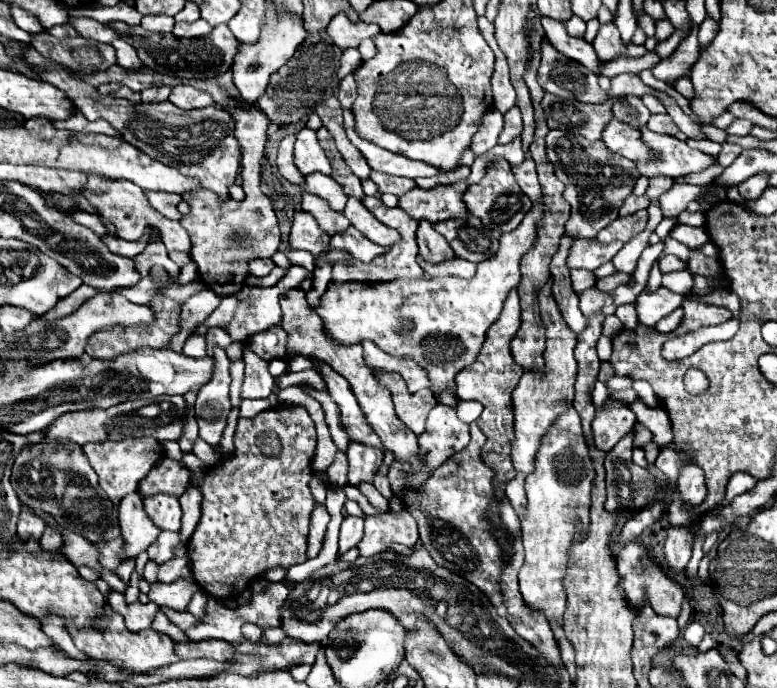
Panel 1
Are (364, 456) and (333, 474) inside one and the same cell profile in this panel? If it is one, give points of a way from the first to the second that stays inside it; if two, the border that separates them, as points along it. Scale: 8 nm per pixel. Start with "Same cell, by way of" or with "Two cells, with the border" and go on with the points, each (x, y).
Two cells, with the border (345, 452), (345, 454), (347, 455), (347, 464), (349, 466), (349, 471), (347, 472), (348, 484)

